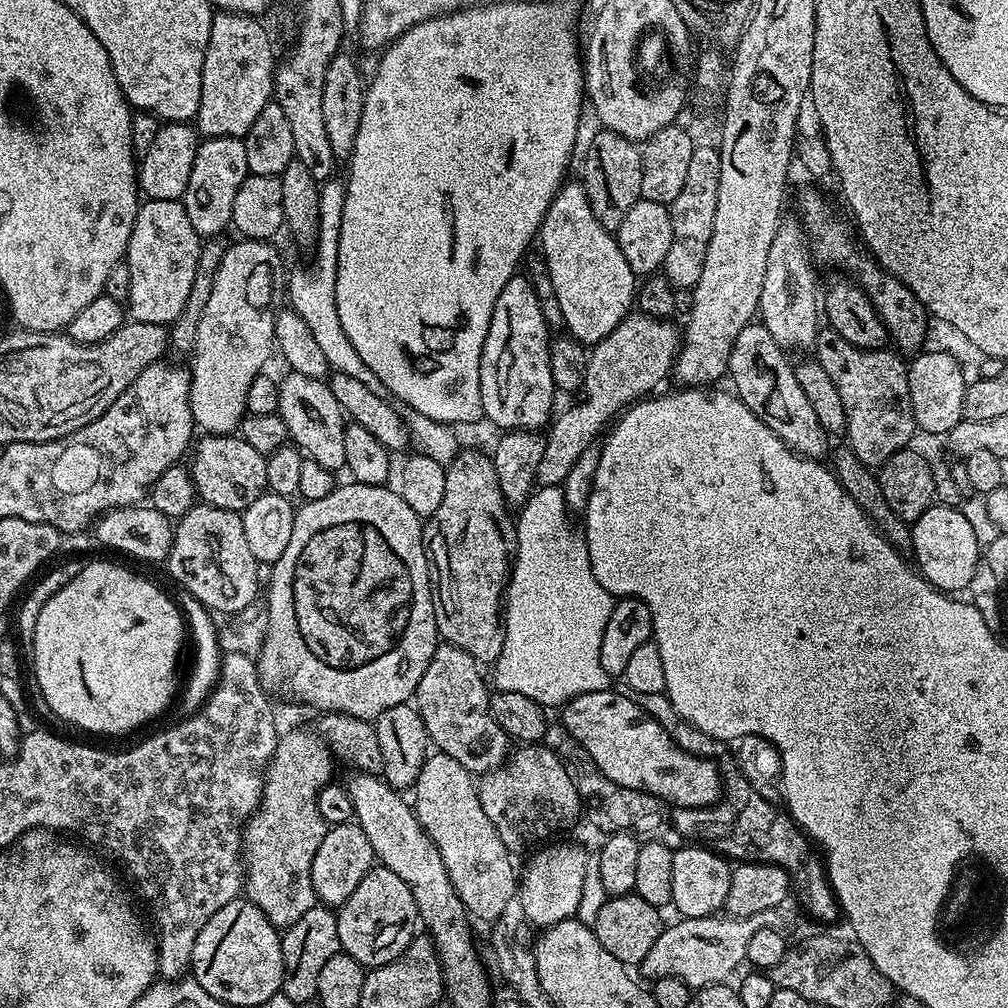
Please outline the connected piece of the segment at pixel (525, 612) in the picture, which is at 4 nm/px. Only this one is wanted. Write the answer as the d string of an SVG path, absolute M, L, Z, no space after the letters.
M559 484L537 487L527 504L519 509L514 524L514 563L506 585L506 603L502 608L504 645L494 665L497 689L525 695L543 706L563 706L578 694L597 692L610 684L606 670L602 670L600 651L606 622L610 622L614 597L598 582L590 566L588 545L583 535L577 529L576 532L572 529L568 516L570 510L564 501L564 489Z

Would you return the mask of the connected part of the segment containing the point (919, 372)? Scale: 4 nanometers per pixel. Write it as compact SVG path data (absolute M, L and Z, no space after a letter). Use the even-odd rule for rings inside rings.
M921 351L911 357L908 364L908 389L912 403L912 417L921 433L947 437L949 432L964 419L964 399L969 381L964 380L964 368L948 352Z

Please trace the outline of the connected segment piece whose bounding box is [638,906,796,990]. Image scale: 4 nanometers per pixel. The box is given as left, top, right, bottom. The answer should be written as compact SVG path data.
M788 906L762 910L762 914L754 914L746 918L713 914L702 918L680 918L677 924L669 923L658 934L658 942L649 950L644 963L639 965L641 977L649 976L649 981L655 982L666 978L678 978L686 982L689 988L705 988L711 984L722 984L729 979L728 975L741 963L747 961L746 949L750 946L750 938L763 928L779 928L788 930L796 920Z

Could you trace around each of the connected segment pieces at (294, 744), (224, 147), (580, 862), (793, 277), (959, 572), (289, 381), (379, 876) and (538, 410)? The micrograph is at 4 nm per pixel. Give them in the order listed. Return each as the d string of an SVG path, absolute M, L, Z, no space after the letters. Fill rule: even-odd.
M332 720L332 727L326 730L326 738L332 747L316 732L296 728L279 737L264 781L264 797L260 807L245 823L242 833L242 863L244 865L243 891L247 899L253 900L266 914L268 921L277 930L289 928L306 910L317 907L318 901L312 867L314 854L322 846L322 838L328 833L329 825L318 814L318 790L333 779L332 754L344 749L340 741L340 724Z
M210 136L201 139L196 146L194 166L190 170L190 182L182 203L190 226L201 238L221 235L232 222L234 197L238 195L238 186L250 175L246 166L246 146L239 136Z
M560 842L537 847L531 853L533 856L529 858L528 865L522 868L518 876L518 898L522 902L522 910L526 910L528 921L540 930L563 920L571 920L579 913L576 911L579 910L580 903L584 900L584 879L588 876L588 868L590 872L590 856L588 860L588 852L582 845L556 843Z
M788 218L781 219L778 230L774 234L774 242L770 242L770 258L766 258L766 278L762 278L762 298L760 299L760 311L758 313L759 323L766 326L766 330L770 330L770 338L774 338L774 342L778 342L778 346L785 350L793 350L792 348L808 348L808 350L816 347L816 334L822 327L822 304L818 299L818 292L816 296L816 270L814 265L814 256L810 251L810 241L805 233L804 225L800 223L799 219Z
M933 503L932 507L927 508L911 525L911 533L910 552L916 555L914 564L920 575L929 580L939 592L963 593L974 577L975 567L982 560L982 547L961 509Z
M294 371L286 374L277 385L279 390L277 411L288 428L291 441L320 466L333 472L342 470L346 465L344 456L346 413L334 397L331 385L323 379L304 376Z
M373 866L366 878L354 886L354 894L350 894L350 898L339 905L336 921L341 949L350 954L350 958L363 964L365 969L394 962L394 958L398 958L398 954L410 946L412 937L418 932L418 913L410 886L406 886L406 882L402 882L394 870L383 866Z
M517 274L502 286L498 302L494 302L494 314L486 330L486 342L480 355L480 407L483 419L497 424L500 430L536 432L549 423L552 412L552 395L557 395L556 382L551 376L551 350L548 324L544 321L544 308L536 288L523 274Z

